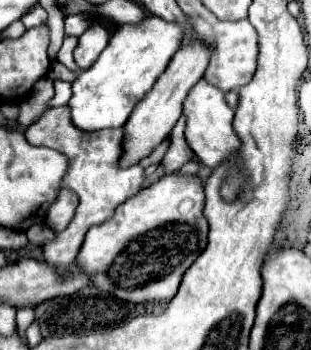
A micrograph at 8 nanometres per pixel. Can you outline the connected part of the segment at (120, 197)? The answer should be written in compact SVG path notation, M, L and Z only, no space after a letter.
M52 107L40 115L38 121L34 121L26 129L26 139L32 145L44 145L56 151L62 151L68 161L70 169L62 181L62 187L72 189L80 197L80 205L76 209L74 219L70 225L54 233L54 239L48 241L42 251L44 251L44 261L54 267L56 271L68 271L82 241L86 231L92 225L98 225L106 219L112 217L114 209L126 201L128 197L136 195L144 183L144 169L140 165L132 165L130 169L118 169L118 159L122 153L122 129L106 129L106 131L96 131L96 133L84 133L76 129L70 121L70 111L68 107Z

